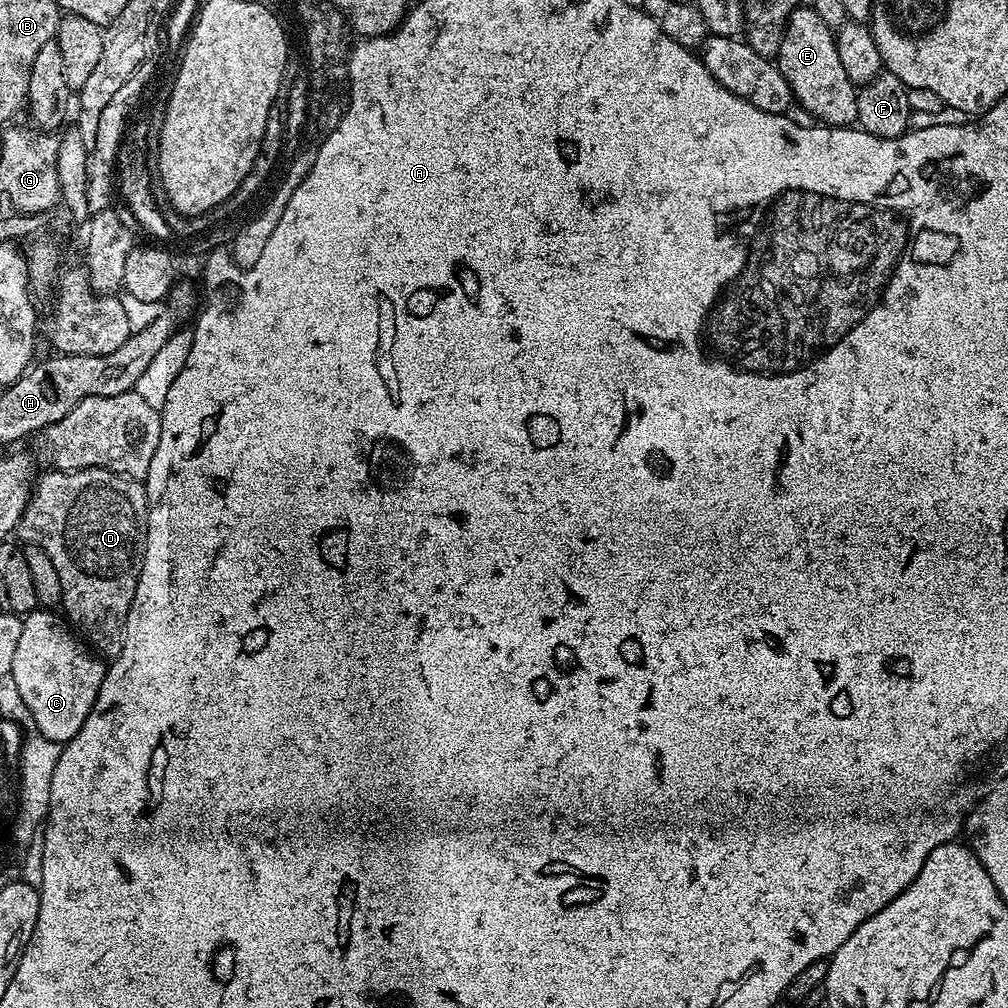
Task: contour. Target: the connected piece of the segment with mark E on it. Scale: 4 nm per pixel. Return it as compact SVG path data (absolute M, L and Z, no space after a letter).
M810 6L796 7L790 14L788 24L785 26L784 36L781 39L778 67L781 74L786 78L786 82L792 87L793 101L797 105L801 104L816 119L813 121L833 128L856 124L856 115L858 114L857 85L848 80L845 67L842 66L841 59L838 58L834 29L826 26L826 22L822 22L820 15Z

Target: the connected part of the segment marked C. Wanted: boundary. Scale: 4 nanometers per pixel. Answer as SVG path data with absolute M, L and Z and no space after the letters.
M33 610L23 617L22 638L14 653L11 676L38 732L63 746L82 730L82 722L86 722L86 714L90 714L98 698L106 664L81 643L77 633L59 615L56 617L52 612L55 611Z

